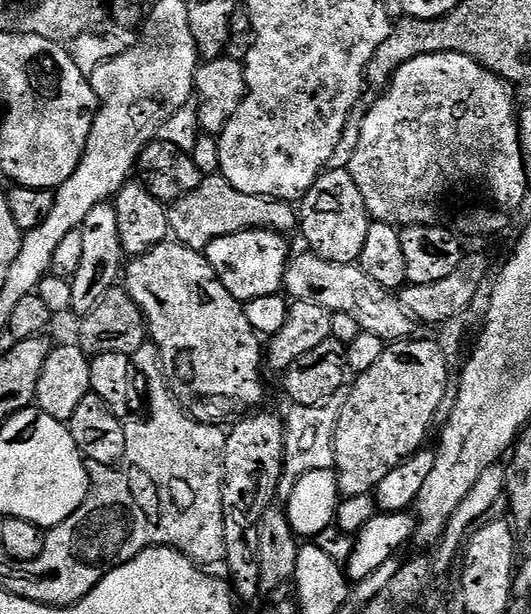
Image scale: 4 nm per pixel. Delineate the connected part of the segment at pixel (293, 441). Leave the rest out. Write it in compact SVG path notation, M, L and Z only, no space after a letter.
M344 384L334 391L323 404L314 408L305 405L293 406L285 418L284 436L284 465L283 475L279 481L277 498L288 501L292 498L294 485L304 474L310 471L332 469L335 466L335 453L332 441L335 437L337 420L340 418L342 407L350 399L351 384Z

